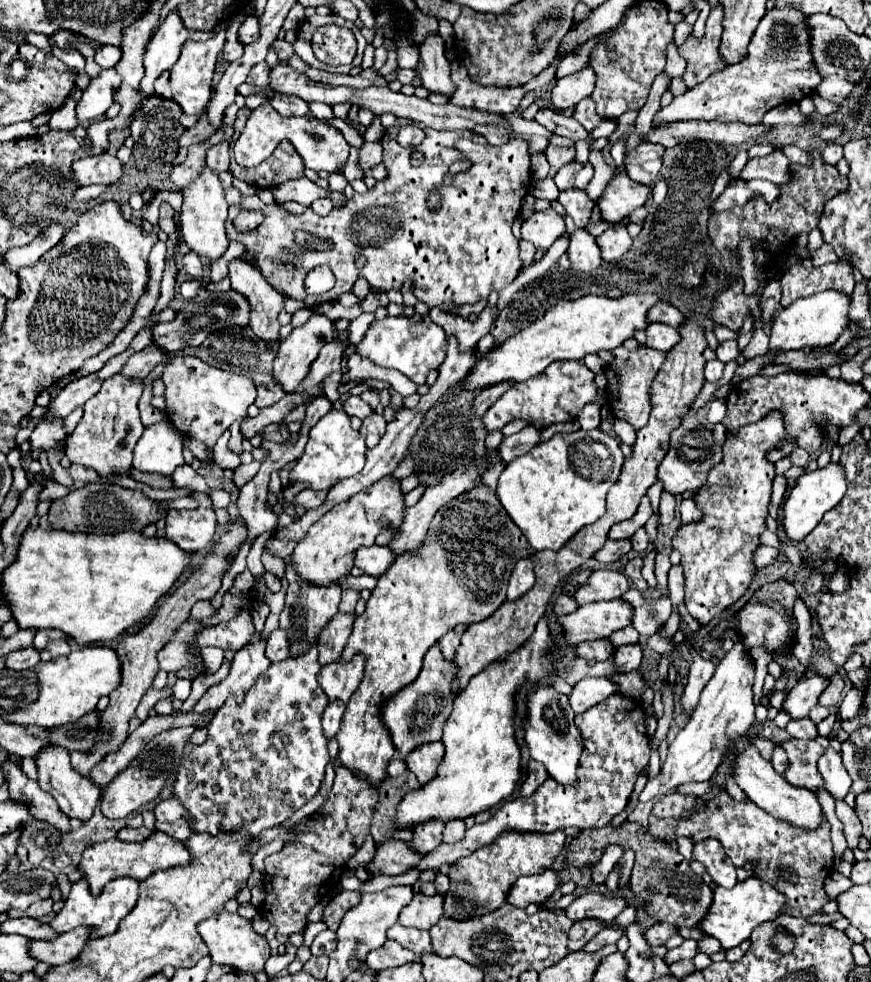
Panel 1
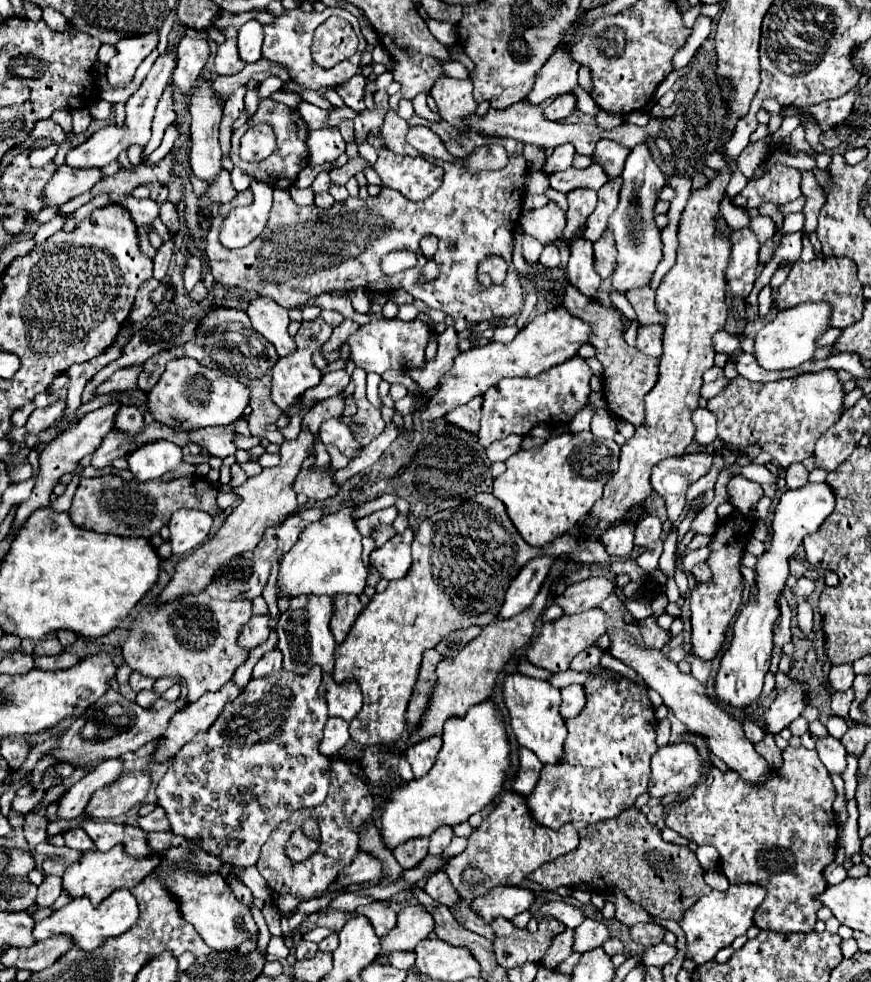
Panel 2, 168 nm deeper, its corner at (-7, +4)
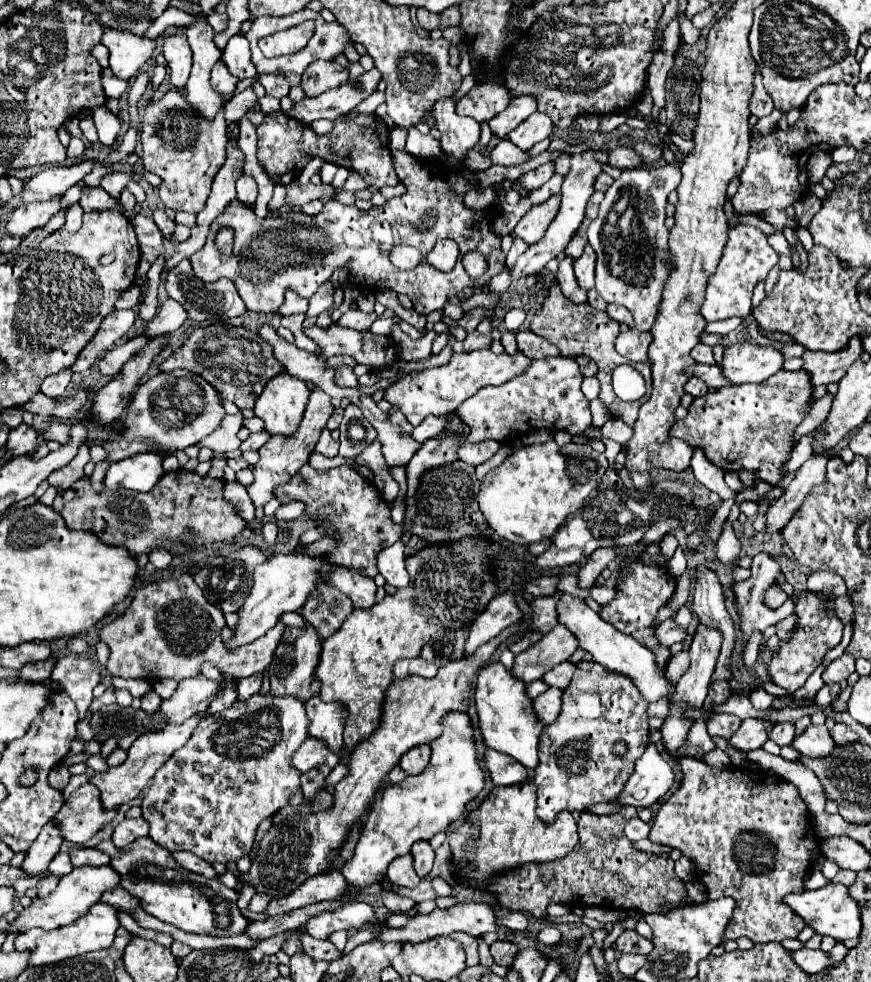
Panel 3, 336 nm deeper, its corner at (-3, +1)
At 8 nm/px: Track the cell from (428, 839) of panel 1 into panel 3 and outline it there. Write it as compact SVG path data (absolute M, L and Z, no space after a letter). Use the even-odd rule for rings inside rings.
M412 853L408 855L402 855L402 857L396 857L388 871L388 881L394 885L394 887L416 887L420 883L420 877L416 875L414 871L414 861L412 861Z

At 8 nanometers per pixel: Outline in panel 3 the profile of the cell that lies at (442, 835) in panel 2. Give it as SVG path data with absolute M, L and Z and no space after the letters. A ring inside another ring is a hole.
M418 841L416 845L412 845L412 855L414 855L416 873L420 877L424 877L432 869L432 863L434 863L434 849L432 849L432 845L428 841Z

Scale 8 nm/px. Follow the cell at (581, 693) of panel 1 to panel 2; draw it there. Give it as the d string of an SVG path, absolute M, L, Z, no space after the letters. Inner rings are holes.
M570 684L560 690L562 694L562 704L560 704L560 714L564 718L574 718L586 704L584 696L584 686L582 684Z

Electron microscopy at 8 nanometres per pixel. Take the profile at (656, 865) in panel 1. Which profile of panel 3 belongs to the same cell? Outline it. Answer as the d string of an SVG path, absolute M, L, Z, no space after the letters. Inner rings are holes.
M630 805L612 815L582 813L578 821L580 841L568 857L550 863L522 865L496 877L488 889L496 893L500 905L514 911L528 911L534 917L544 917L550 903L574 907L608 905L608 909L638 909L638 913L658 913L664 907L678 909L686 905L686 885L674 873L674 859L668 853L654 855L638 851L624 835L624 827L632 817L636 817L636 807Z

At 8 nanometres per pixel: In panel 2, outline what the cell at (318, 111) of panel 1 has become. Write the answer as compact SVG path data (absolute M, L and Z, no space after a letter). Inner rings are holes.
M282 90L274 92L270 98L272 98L274 102L280 102L280 104L290 104L290 106L298 106L298 102L302 100L298 94L294 94L294 92L282 92Z

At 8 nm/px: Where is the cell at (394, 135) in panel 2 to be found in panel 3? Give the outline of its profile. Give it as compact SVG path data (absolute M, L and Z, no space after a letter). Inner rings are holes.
M392 151L392 157L394 157L394 169L396 169L400 181L406 185L406 193L386 201L382 207L370 207L368 211L360 211L354 205L344 207L344 205L340 205L338 201L332 199L332 201L328 201L324 205L324 209L318 215L314 215L314 217L306 215L306 221L302 223L302 221L296 221L296 217L290 215L290 213L266 215L264 219L260 219L260 217L256 217L256 213L248 205L244 205L238 199L234 199L224 209L224 213L218 215L216 221L212 221L210 235L208 235L208 241L206 241L204 249L200 249L198 253L194 253L190 257L190 263L192 263L192 269L194 269L196 277L202 279L202 281L218 281L220 277L226 277L226 279L234 281L234 285L238 287L238 293L240 293L240 297L242 297L242 301L246 303L248 309L274 313L274 311L278 311L282 307L286 289L292 289L294 293L298 293L304 299L310 299L318 291L318 287L322 283L330 281L330 277L332 277L332 273L336 269L346 265L350 279L358 287L362 287L362 289L384 287L384 289L392 289L396 293L408 295L412 299L412 303L414 303L414 309L418 313L422 313L422 315L428 315L430 311L442 309L452 297L456 297L464 289L472 287L474 279L468 277L468 273L464 271L460 261L448 273L438 271L428 263L420 263L412 271L400 271L390 261L390 251L392 251L394 245L398 245L398 243L414 245L422 253L422 257L426 257L432 251L432 247L434 247L434 243L438 239L448 237L448 239L454 239L460 245L460 255L466 255L468 251L478 251L478 253L486 255L488 265L490 265L488 267L488 277L500 275L502 269L504 269L504 255L500 251L500 235L496 235L494 229L492 229L492 223L496 219L496 211L494 209L470 209L470 207L466 207L464 197L456 195L450 189L446 173L438 175L436 171L432 171L428 167L428 163L424 163L422 159L414 157L410 151ZM220 227L232 227L236 231L234 259L230 259L230 261L220 261L220 255L218 255L218 251L216 251L216 247L212 243L214 233Z

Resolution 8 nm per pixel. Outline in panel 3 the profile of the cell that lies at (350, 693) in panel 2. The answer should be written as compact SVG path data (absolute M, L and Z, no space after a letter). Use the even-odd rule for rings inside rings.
M314 695L306 701L306 713L310 719L308 733L328 741L328 747L338 753L342 747L344 723L348 719L348 707L344 703L324 703L320 695Z

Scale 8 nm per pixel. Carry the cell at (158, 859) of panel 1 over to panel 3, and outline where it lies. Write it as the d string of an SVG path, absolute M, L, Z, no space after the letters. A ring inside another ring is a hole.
M110 865L104 867L74 867L72 873L62 875L60 883L56 887L54 893L50 893L48 897L40 899L36 897L34 903L30 907L26 907L18 919L14 921L14 925L10 925L8 931L28 931L32 927L40 927L40 929L56 929L60 925L68 925L80 917L84 917L90 907L94 903L98 903L102 899L102 895L114 887L120 887L120 873L114 871Z

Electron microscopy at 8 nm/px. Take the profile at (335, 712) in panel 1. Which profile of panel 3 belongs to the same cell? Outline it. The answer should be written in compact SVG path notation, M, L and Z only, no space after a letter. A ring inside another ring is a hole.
M308 737L308 741L304 741L304 745L294 753L294 765L306 773L316 765L328 765L334 767L340 759L334 755L332 749L328 749L328 745L316 737Z

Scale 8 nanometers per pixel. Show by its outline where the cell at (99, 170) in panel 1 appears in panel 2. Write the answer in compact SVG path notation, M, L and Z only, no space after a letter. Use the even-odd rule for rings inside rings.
M62 164L54 176L50 178L50 182L44 186L44 194L42 194L42 202L44 208L48 206L62 206L64 202L76 198L82 192L88 192L96 182L100 182L100 170L92 168L92 170L82 170L82 168L70 168L66 164Z

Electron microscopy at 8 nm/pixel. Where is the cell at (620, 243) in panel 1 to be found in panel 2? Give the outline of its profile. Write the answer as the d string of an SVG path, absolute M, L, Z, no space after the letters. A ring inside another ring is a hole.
M606 230L594 242L594 266L596 266L596 272L600 274L602 280L606 280L614 272L614 266L616 266L614 262L616 262L616 248L614 248L612 234Z

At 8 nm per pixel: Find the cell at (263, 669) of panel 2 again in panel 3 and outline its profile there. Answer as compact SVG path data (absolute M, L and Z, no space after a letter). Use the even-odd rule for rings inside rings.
M254 673L252 677L244 677L238 681L238 699L248 699L252 693L258 693L262 687L262 673Z

